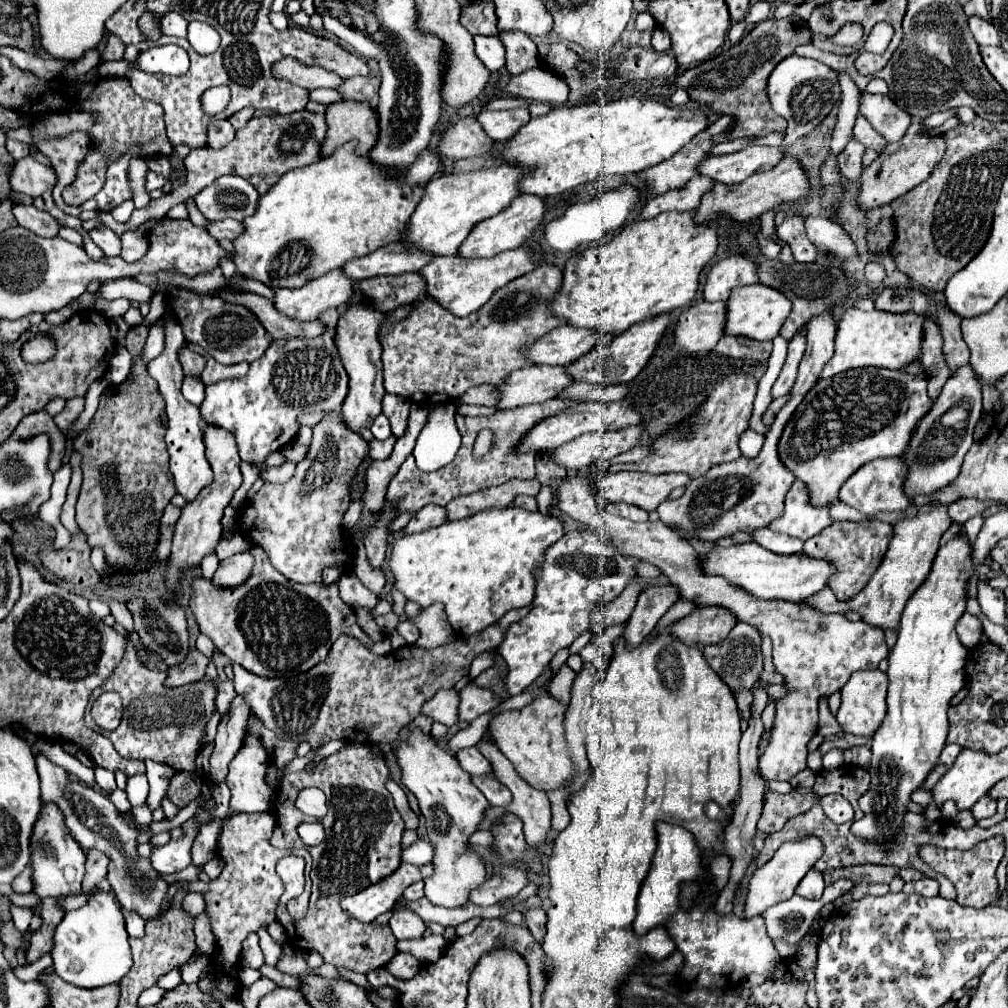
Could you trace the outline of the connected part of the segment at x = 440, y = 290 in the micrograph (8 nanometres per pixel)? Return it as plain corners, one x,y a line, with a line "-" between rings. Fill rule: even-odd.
517,247
511,251
503,251
495,257
485,259
471,259
463,261
463,257
435,257
427,267
423,267
419,273
427,279
427,293
437,299
437,303
445,309
449,309
457,317
465,317
467,313
473,313
481,305
489,301
489,297
515,277
521,277
525,273
531,273
539,265
537,257
531,253
529,247

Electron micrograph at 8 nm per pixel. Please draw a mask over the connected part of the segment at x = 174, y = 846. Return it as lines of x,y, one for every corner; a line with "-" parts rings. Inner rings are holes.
189,819
189,821
183,823
183,827
185,827
185,833
187,833
183,839
169,841
167,845
153,849
151,863
163,875
179,873
179,871
183,871
185,867
191,865
191,843
195,839
195,821

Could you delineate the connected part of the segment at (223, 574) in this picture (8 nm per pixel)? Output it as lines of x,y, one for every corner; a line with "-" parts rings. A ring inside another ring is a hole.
251,553
233,555
229,561
219,563
219,569
215,571
213,581
221,587
237,587
249,577
251,565
253,565
253,555

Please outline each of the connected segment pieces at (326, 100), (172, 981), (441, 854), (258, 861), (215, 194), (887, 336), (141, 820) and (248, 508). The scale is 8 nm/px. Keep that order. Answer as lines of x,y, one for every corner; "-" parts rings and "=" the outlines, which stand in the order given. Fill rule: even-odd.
313,89
309,97
311,97
313,101
317,101
317,103
325,105
325,107
343,99
343,97
339,97
339,91
337,91
337,89
=
173,969
171,973
167,973
159,979
159,987
165,987
165,989
175,989
175,985
181,985
181,983
183,983
183,979
181,979
179,969
=
413,727
407,739
401,739
393,747
393,753
401,767
401,781
417,797
419,809
427,821
429,839
435,845
435,875
425,881
425,897
441,907
465,905
469,891
487,879
479,855
467,845
467,837
477,829
489,803
473,785
471,775
461,769
455,755
441,749
437,741
419,727
=
263,813
229,817
227,825
223,825
223,833
219,833
219,845
217,845
217,853
225,861
221,875
207,884
200,880
177,881
171,884
167,893
165,909
169,907
171,897
179,887
201,891
205,895
207,915
211,917
211,927
217,937
221,957
225,961
217,969
217,987
229,995
237,993
237,985
229,985
229,983
237,979
235,963
239,961
243,939
247,937
247,933
257,931
261,927
269,927
275,921
275,909
279,897
283,895
283,881
275,873
275,863
281,857
289,855
289,851
281,851
271,845
273,825
275,825
275,817
=
223,175
213,185
205,187
195,195
197,209
209,219
237,219
245,221
257,209
259,193
237,175
-
221,213
221,215
213,215
=
847,309
839,321
837,337
835,337
835,355
825,365
825,371
821,373
821,379
833,377
841,371
855,369
855,367
885,367
885,369
905,369
907,365
921,361
923,355
923,337
925,337
925,315
917,313
883,313
883,311
871,311
865,313
861,309
=
146,802
142,806
132,807
130,812
135,817
135,821
142,826
145,826
152,821
152,812
=
327,413
313,427
313,443
309,449
309,457
297,463
295,475
287,483
265,483
239,511
237,511
237,533
249,541
251,545
259,545
267,555
271,565
291,581
297,583
319,583
319,575
325,567
339,567
347,571
353,565
357,547
351,537
347,537
343,529
343,515
351,503
351,483
355,475
369,455
369,443
349,431
337,413

